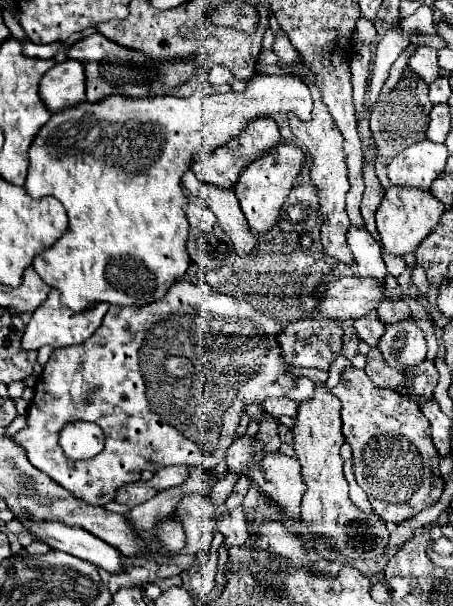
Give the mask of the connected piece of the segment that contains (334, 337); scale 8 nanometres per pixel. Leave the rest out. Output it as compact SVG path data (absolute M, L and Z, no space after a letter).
M347 276L347 278L339 278L337 282L329 284L325 296L321 298L319 310L313 312L313 316L307 318L307 320L299 320L299 322L295 322L295 324L289 324L289 326L283 330L283 334L279 334L279 344L281 344L281 348L283 348L283 358L285 358L285 362L291 364L291 366L297 366L297 368L311 368L311 366L313 366L313 368L319 368L319 370L329 372L331 362L342 353L343 320L345 320L345 318L361 318L361 316L365 316L367 312L375 310L375 308L379 306L379 302L383 300L383 298L381 298L383 290L385 290L385 288L381 288L377 282L371 282L371 280L367 280L367 278L349 278L349 276Z

